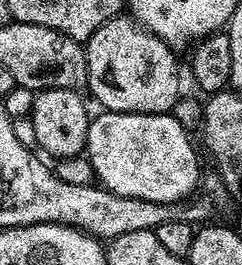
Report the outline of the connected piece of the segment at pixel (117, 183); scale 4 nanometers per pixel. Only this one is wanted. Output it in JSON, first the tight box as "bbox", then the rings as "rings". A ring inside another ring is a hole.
{"bbox":[86,111,202,207],"rings":[[[100,111],[88,122],[86,156],[95,180],[107,192],[171,207],[191,198],[201,184],[202,168],[188,133],[172,113]]]}

